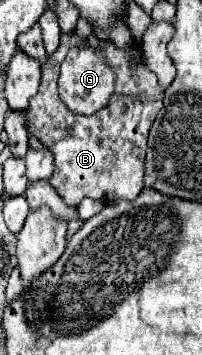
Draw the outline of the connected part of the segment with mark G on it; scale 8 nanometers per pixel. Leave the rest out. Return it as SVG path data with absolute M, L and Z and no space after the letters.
M72 48L60 66L58 90L60 90L62 102L74 114L94 114L108 104L108 98L114 92L114 74L104 64L104 58L98 52L90 48L78 48L78 50Z

